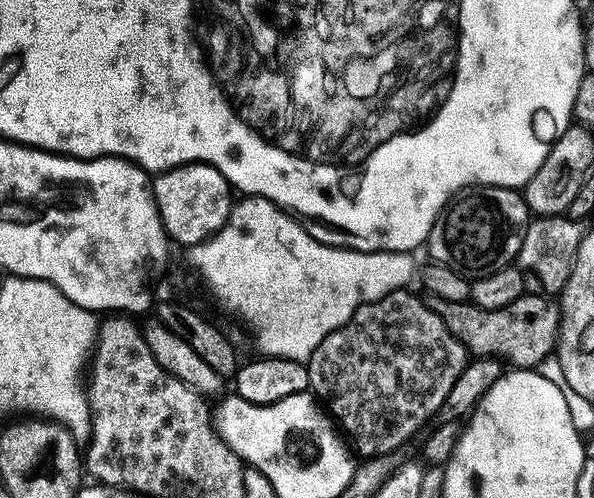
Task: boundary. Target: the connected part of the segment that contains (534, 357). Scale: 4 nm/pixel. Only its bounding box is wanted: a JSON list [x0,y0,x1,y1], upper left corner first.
[428,293,560,369]

